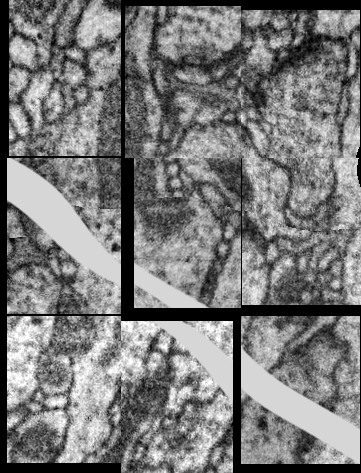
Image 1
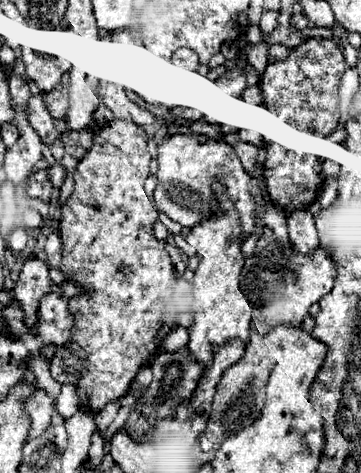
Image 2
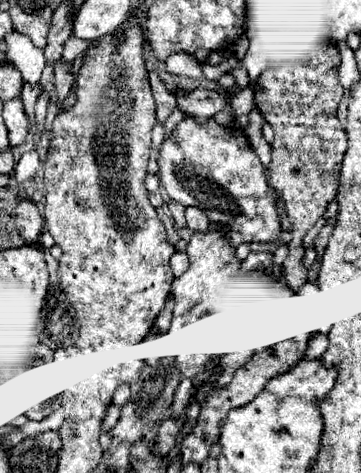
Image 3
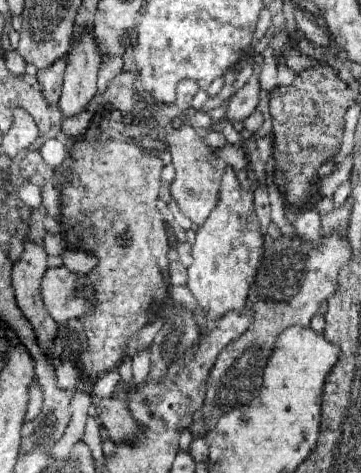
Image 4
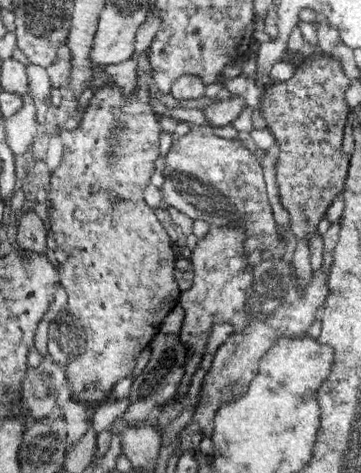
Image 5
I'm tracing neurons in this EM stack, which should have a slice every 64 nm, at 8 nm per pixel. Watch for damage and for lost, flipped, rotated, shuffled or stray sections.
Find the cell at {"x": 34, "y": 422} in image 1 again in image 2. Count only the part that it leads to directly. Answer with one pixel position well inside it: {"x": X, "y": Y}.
{"x": 41, "y": 457}

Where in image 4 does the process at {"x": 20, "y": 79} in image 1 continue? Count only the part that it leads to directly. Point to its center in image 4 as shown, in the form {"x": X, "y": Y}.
{"x": 3, "y": 118}

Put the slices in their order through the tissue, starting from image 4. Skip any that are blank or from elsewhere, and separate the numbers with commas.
4, 2, 5, 3, 1

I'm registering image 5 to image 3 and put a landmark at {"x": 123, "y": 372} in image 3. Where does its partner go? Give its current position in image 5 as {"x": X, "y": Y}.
{"x": 122, "y": 369}

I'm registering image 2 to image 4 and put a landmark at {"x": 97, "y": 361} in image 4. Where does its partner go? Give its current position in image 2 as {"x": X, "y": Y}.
{"x": 100, "y": 386}

